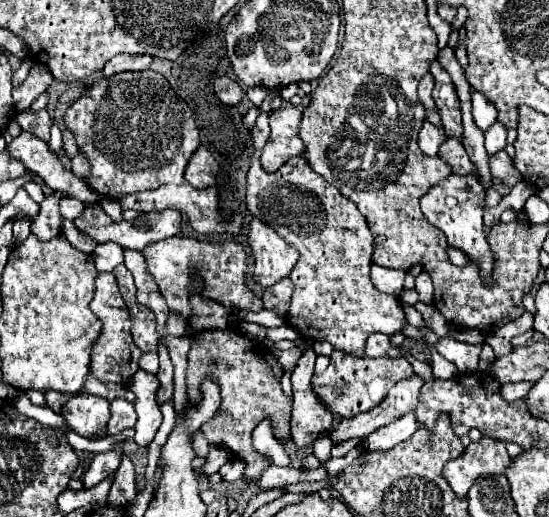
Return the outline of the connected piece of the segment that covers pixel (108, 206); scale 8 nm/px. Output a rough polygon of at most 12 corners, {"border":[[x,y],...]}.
{"border":[[103,197],[99,201],[103,211],[113,219],[121,219],[117,201]]}

